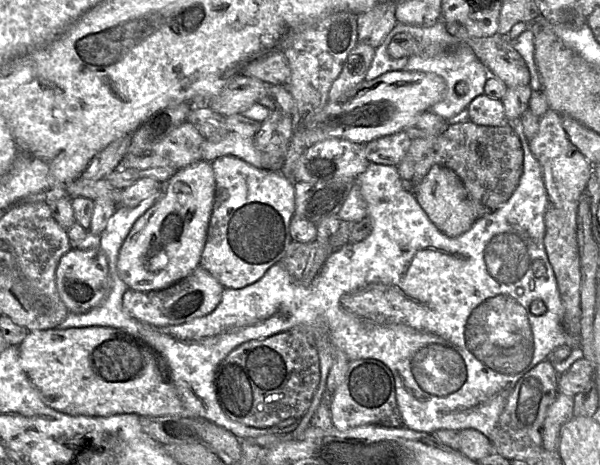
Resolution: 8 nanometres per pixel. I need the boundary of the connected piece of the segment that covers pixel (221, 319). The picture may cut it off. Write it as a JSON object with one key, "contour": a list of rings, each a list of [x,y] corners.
{"contour":[[[516,119],[510,123],[524,152],[523,173],[519,184],[506,203],[496,211],[478,218],[465,233],[458,237],[443,234],[430,221],[412,189],[405,188],[404,180],[396,166],[370,163],[356,178],[367,205],[367,217],[372,225],[372,231],[367,238],[357,243],[347,243],[334,250],[307,286],[293,282],[284,266],[276,263],[261,279],[247,287],[225,288],[221,302],[210,314],[180,325],[154,326],[136,320],[124,312],[123,295],[129,288],[117,272],[120,249],[133,225],[154,205],[160,194],[150,196],[133,208],[119,206],[100,236],[88,230],[85,239],[76,248],[85,250],[94,245],[105,253],[109,267],[108,296],[99,306],[88,312],[69,312],[56,328],[112,327],[140,336],[165,359],[177,393],[190,416],[229,427],[238,422],[230,420],[224,414],[217,400],[214,375],[220,362],[231,351],[248,341],[264,339],[295,326],[309,328],[314,337],[317,322],[327,322],[331,348],[318,351],[321,376],[308,409],[314,410],[312,417],[327,388],[335,347],[342,351],[349,361],[376,359],[391,370],[403,427],[425,433],[433,433],[439,429],[475,429],[491,441],[507,397],[525,373],[547,359],[560,345],[575,349],[571,349],[565,360],[553,364],[558,375],[584,357],[579,348],[580,339],[566,333],[561,325],[564,308],[544,246],[544,216],[550,201],[542,168],[531,152],[522,121]]]}

